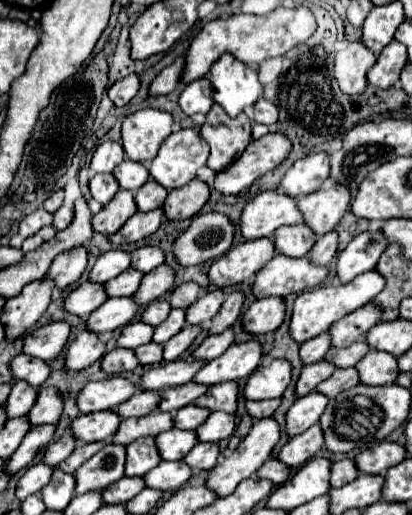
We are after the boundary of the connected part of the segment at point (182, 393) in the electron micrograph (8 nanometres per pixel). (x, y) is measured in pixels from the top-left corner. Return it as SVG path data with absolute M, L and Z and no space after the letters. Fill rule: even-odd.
M195 381L179 385L179 387L171 387L171 389L163 391L163 399L159 403L159 411L175 413L181 407L193 403L197 397L205 395L207 391L209 391L209 385L201 385L201 383L195 383Z

